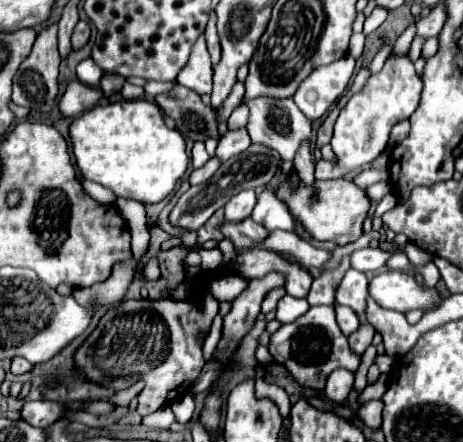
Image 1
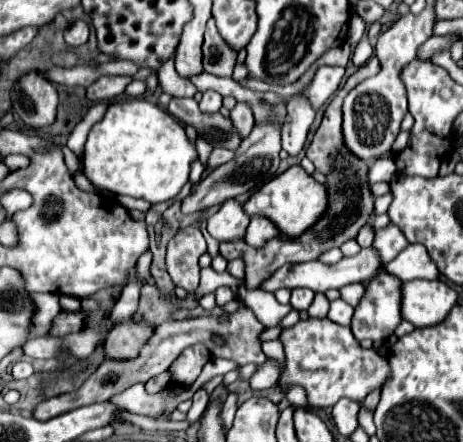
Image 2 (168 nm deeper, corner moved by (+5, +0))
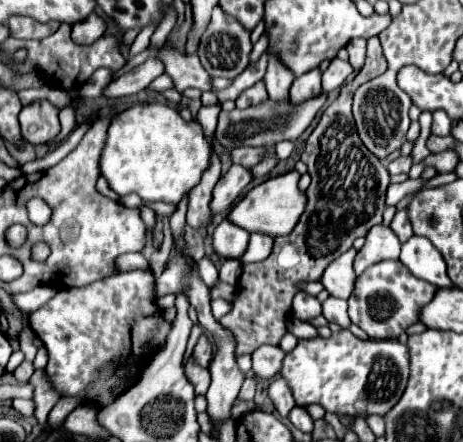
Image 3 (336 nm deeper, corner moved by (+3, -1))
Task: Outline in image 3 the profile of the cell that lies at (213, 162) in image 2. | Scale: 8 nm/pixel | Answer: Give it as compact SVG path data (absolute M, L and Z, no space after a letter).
M237 147L231 151L231 161L243 167L251 167L259 163L261 155L263 155L263 147Z

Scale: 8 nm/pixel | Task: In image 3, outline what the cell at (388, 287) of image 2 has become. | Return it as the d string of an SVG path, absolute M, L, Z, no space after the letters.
M399 261L377 263L355 281L355 291L349 299L351 323L359 325L371 339L397 339L411 323L419 321L419 303L431 301L435 289L437 287L431 287L431 283L415 279Z

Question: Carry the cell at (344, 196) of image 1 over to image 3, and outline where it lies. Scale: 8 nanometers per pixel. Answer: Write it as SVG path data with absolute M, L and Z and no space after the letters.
M293 169L285 175L277 175L277 177L271 177L259 183L231 209L227 217L233 219L235 225L247 229L249 233L267 233L271 237L289 235L293 227L299 223L301 215L305 213L305 205L307 205L307 195L305 191L299 189L299 179L301 175Z

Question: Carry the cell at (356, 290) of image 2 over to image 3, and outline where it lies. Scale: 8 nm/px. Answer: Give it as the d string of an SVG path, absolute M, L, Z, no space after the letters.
M349 249L347 253L343 253L339 259L335 259L325 269L321 283L333 297L339 297L339 299L351 297L351 293L355 289L355 279L357 279L357 275L353 273L355 255L357 255L357 251Z

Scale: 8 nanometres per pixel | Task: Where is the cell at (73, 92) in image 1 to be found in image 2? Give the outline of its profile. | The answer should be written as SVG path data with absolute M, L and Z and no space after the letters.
M101 76L87 88L87 98L91 102L115 98L125 92L125 88L131 80L133 80L131 76Z

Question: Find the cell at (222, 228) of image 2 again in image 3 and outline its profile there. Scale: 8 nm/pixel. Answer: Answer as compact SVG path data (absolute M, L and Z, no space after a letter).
M223 219L215 227L213 247L221 257L225 257L225 259L241 257L247 249L247 243L249 243L249 233L243 227L231 223L229 219Z

